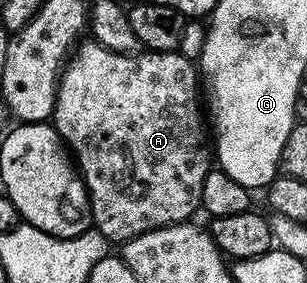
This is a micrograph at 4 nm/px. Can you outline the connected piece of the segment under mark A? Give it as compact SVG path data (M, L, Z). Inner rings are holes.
M93 40L81 41L71 51L70 57L65 61L56 83L56 103L52 108L51 125L56 127L65 147L70 151L75 165L78 167L78 174L84 177L84 186L88 189L88 198L92 201L92 218L96 221L95 229L101 235L121 234L121 239L127 240L142 230L167 226L191 219L192 202L194 206L194 195L199 191L204 177L207 176L210 163L210 142L206 137L206 122L202 117L202 102L196 99L198 94L198 70L193 59L187 58L175 50L158 51L148 50L137 54L119 54L108 47Z

